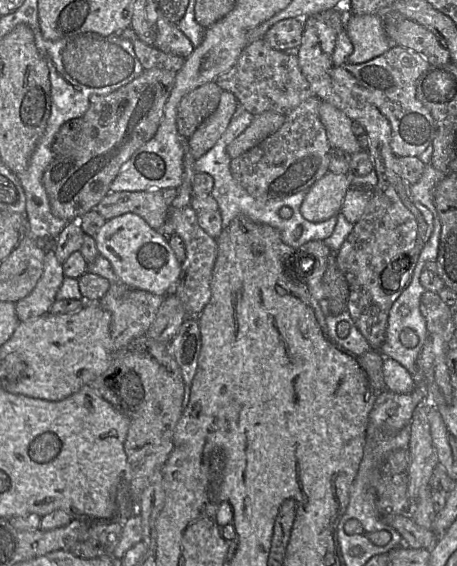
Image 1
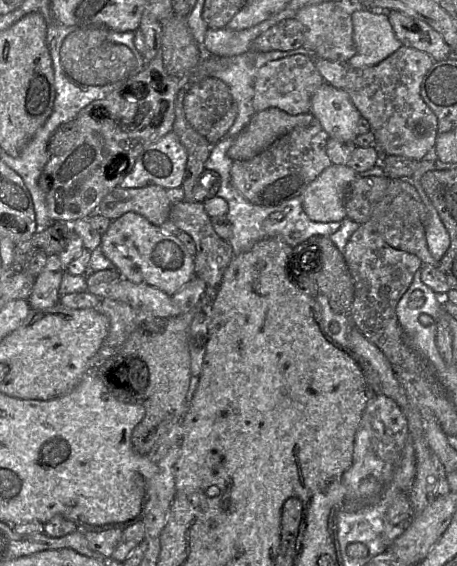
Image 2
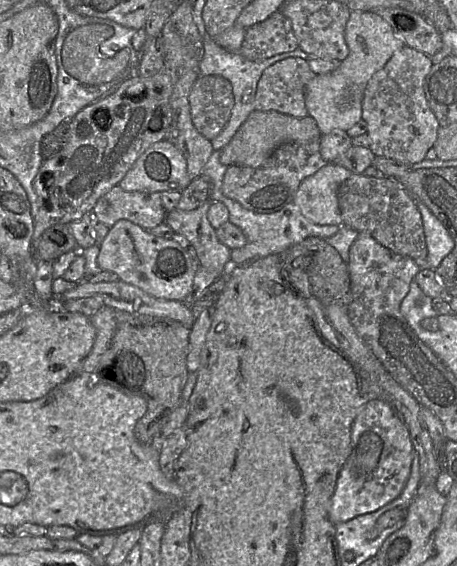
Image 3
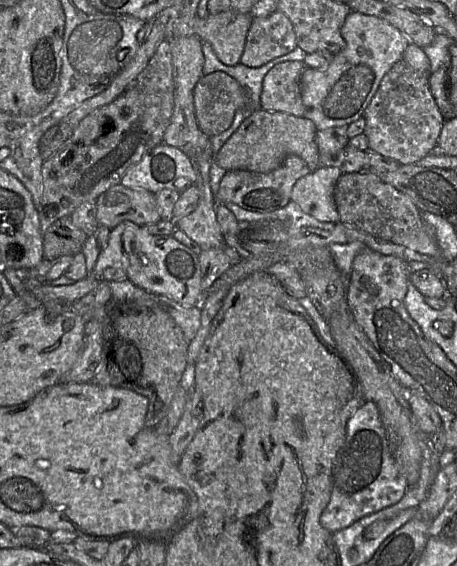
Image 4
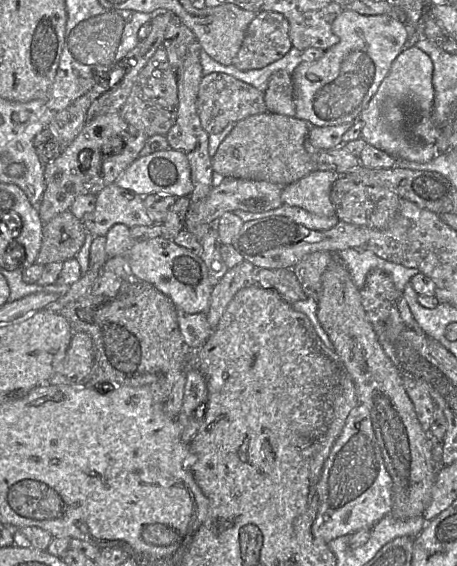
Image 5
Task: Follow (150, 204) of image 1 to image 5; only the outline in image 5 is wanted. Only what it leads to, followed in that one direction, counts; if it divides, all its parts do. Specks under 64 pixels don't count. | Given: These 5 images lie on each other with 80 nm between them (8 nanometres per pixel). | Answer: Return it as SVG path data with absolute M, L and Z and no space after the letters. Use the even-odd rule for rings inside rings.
M116 183L104 187L96 196L94 210L82 219L87 233L94 237L106 236L116 224L129 228L155 224L146 211L143 198Z

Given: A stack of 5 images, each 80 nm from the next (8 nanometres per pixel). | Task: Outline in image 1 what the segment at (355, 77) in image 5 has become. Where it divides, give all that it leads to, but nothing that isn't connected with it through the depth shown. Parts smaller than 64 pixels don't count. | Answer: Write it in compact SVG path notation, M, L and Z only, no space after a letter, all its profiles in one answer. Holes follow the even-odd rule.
M348 14L345 29L353 45L353 52L348 58L350 64L368 62L394 45L387 36L383 19L379 14ZM322 101L319 114L332 148L338 148L350 155L363 150L352 131L353 121L345 113Z

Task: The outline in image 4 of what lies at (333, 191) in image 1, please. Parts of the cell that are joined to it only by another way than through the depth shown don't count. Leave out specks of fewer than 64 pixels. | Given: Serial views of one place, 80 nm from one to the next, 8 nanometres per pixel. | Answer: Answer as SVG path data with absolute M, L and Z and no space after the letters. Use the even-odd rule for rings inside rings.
M320 166L296 181L290 200L318 221L338 223L333 191L342 174L337 167Z

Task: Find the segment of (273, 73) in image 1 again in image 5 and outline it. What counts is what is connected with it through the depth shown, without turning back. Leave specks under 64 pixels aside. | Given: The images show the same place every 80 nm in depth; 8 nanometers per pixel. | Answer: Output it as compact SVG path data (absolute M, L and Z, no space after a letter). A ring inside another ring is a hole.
M283 70L275 72L264 91L264 100L267 112L295 117L292 75Z

